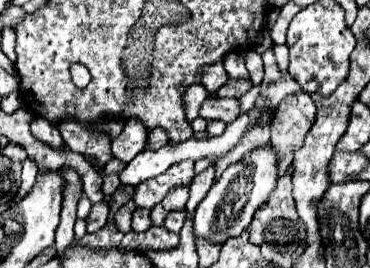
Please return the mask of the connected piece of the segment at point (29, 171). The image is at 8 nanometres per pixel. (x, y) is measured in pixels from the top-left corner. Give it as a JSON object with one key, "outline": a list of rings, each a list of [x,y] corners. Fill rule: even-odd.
{"outline":[[[26,160],[24,166],[22,166],[22,186],[20,186],[20,190],[18,190],[16,200],[22,200],[22,198],[28,194],[28,190],[30,190],[30,188],[34,186],[34,182],[36,182],[36,174],[38,174],[38,166],[36,166],[32,160]]]}

